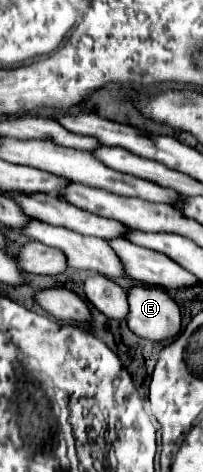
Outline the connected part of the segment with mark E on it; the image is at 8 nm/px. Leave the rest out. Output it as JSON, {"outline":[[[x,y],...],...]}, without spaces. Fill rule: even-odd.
{"outline":[[[132,286],[128,292],[128,328],[152,342],[174,338],[180,332],[178,304],[162,288]]]}

